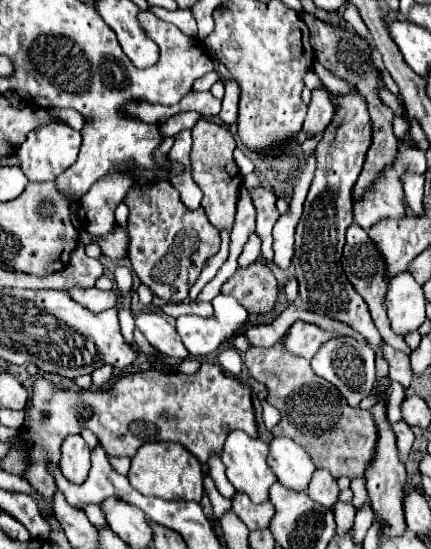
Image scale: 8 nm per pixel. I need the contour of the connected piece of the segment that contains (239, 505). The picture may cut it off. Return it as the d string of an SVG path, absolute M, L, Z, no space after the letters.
M235 493L233 497L233 511L239 515L239 519L249 527L249 531L255 529L267 529L271 517L275 515L275 507L267 501L267 503L251 503L251 499L247 499L247 495L243 493Z

